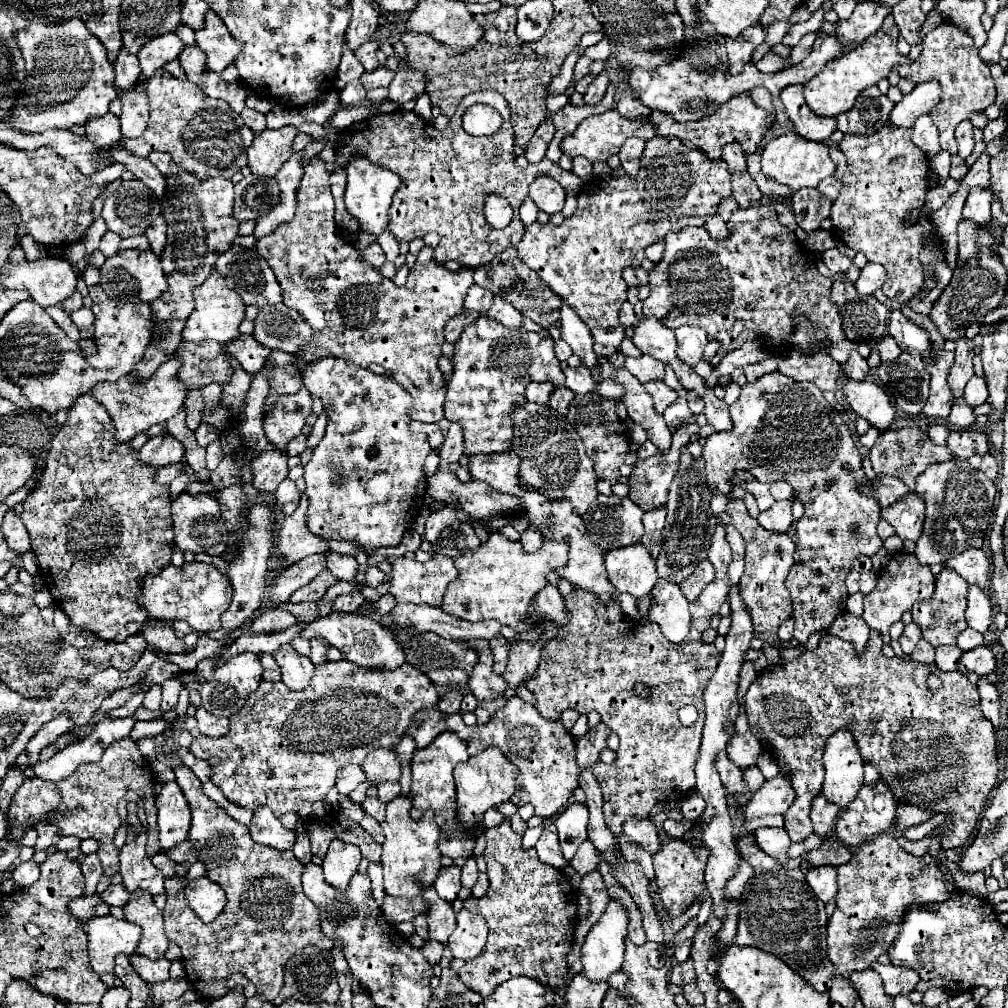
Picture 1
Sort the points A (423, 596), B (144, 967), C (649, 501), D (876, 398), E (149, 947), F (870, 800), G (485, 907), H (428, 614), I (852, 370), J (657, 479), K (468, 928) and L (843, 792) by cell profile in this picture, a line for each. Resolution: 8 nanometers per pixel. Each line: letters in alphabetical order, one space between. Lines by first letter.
A
B
C J
D
E
F
G
H
I
K
L

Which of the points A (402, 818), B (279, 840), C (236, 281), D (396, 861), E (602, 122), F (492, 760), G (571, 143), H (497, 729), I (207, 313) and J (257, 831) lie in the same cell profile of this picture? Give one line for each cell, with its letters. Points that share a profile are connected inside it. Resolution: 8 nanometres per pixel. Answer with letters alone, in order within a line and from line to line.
A D
B J
C
E G
F
H
I

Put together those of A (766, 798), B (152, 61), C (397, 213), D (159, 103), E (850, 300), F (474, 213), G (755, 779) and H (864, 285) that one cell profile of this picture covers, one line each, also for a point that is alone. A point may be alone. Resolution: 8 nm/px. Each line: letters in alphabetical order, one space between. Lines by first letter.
A
B
C F
D
E
G
H

